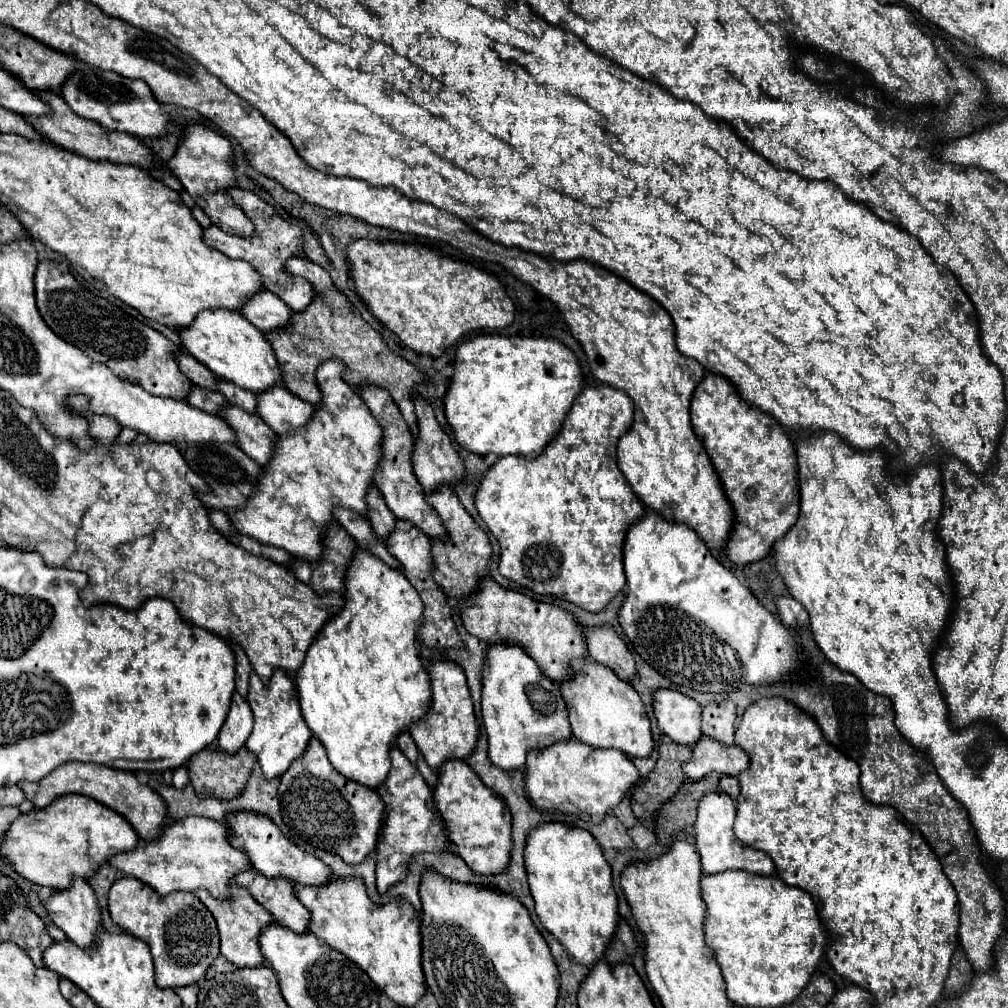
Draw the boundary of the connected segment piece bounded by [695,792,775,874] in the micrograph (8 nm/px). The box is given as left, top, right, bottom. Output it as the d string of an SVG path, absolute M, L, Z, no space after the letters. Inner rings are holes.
M713 792L709 796L703 796L697 808L697 822L695 822L695 844L697 852L701 856L703 872L707 874L719 874L725 870L747 870L755 874L775 874L775 862L755 848L747 848L733 832L737 808L735 800L731 800L725 792Z

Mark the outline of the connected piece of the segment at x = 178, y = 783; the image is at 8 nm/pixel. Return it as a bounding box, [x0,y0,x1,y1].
[173,766,189,790]

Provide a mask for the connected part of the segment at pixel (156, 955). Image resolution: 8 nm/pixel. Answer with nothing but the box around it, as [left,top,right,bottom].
[109,876,219,988]

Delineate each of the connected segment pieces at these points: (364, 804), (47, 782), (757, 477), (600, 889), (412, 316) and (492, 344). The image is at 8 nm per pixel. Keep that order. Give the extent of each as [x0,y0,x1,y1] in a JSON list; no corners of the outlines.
[[279,738,385,864],[19,762,169,842],[691,374,799,564],[525,824,619,968],[347,240,515,358],[445,334,583,456]]

